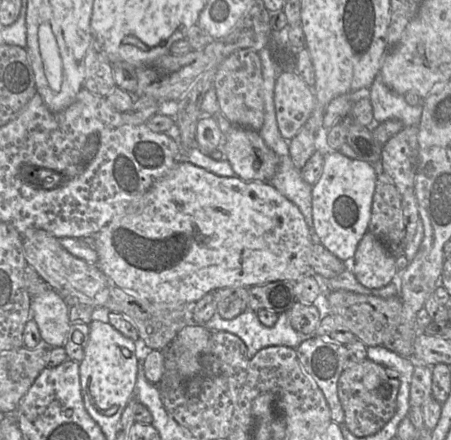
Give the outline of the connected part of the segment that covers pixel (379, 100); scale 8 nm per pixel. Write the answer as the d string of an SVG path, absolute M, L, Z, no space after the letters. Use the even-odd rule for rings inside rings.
M379 74L369 88L369 99L376 124L390 119L401 120L405 127L417 126L420 123L423 105L409 105L404 95L390 90Z

